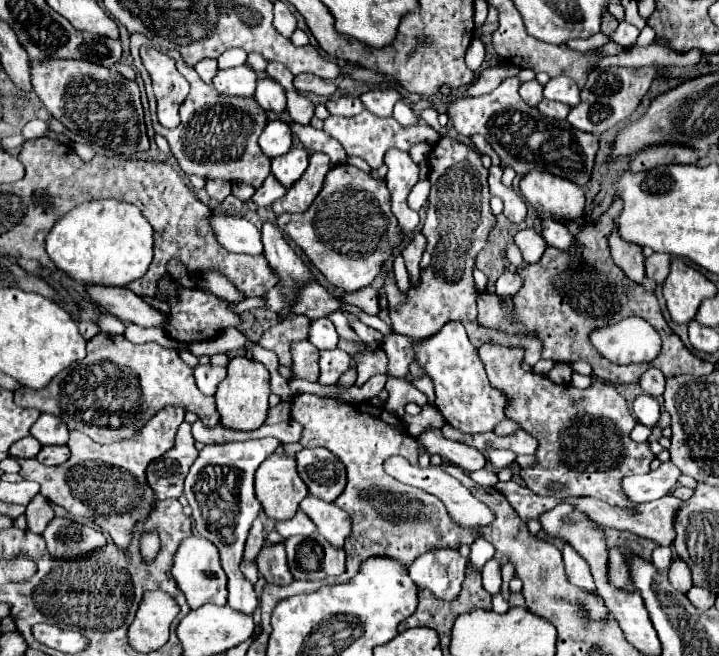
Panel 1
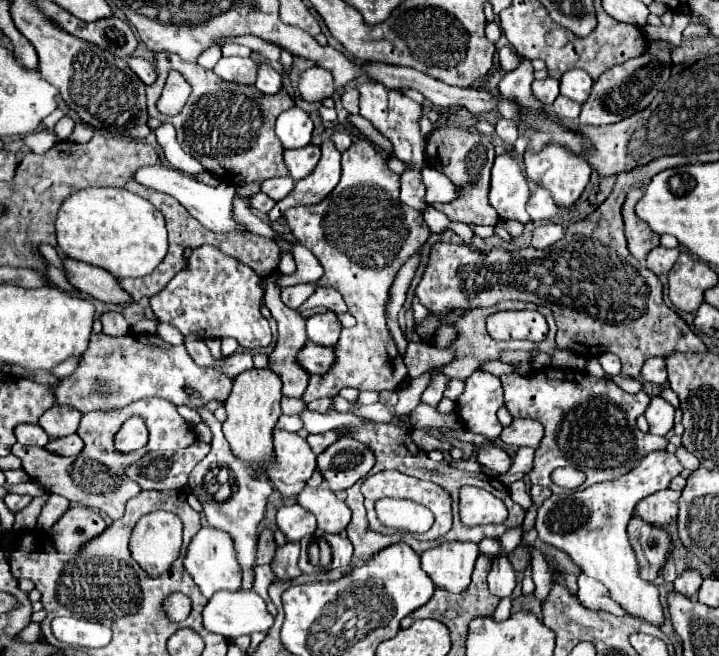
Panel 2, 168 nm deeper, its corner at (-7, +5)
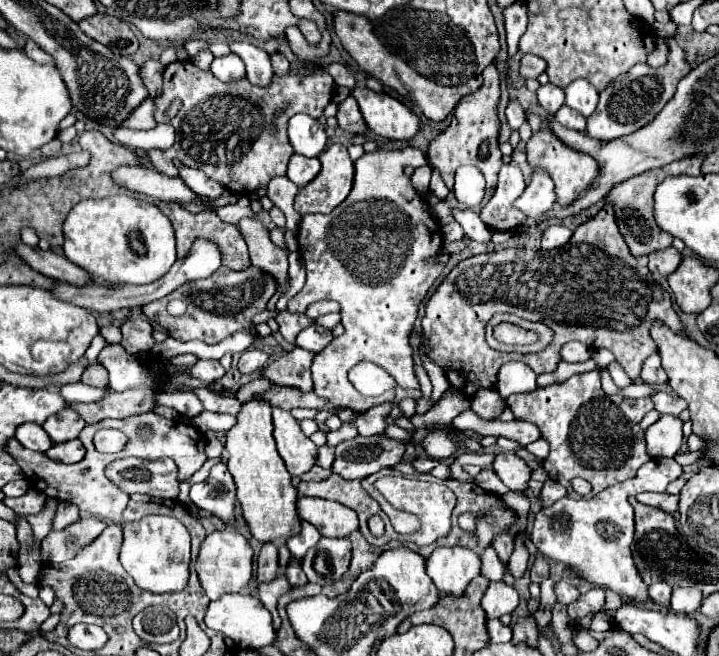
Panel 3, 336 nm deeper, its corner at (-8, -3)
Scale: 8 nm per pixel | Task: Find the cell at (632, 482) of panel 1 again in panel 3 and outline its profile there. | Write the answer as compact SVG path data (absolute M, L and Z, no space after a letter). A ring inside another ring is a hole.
M652 458L638 470L636 478L614 484L590 500L574 500L566 496L556 500L552 506L542 508L534 518L530 538L542 556L562 562L592 584L608 586L622 596L630 596L634 606L644 606L648 600L648 586L642 582L630 552L635 521L628 496L640 492L662 492L680 476L682 466L674 458Z

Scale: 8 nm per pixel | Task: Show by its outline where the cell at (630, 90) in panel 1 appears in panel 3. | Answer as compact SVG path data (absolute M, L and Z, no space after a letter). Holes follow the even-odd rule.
M674 38L668 40L668 46L670 46L668 62L662 68L638 70L638 66L634 66L634 68L630 68L630 72L618 76L618 80L612 80L612 84L608 84L608 88L600 96L598 108L588 118L588 128L586 128L588 136L598 138L598 140L622 138L622 136L628 136L628 134L640 130L642 126L650 124L656 118L656 114L674 96L678 82L686 76L686 72L692 70L692 66L686 62L684 50L676 44Z

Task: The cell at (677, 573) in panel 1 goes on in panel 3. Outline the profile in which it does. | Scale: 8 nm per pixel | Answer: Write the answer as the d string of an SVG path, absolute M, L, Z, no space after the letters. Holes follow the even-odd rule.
M674 588L672 592L672 610L678 614L692 614L702 604L702 592L698 588Z

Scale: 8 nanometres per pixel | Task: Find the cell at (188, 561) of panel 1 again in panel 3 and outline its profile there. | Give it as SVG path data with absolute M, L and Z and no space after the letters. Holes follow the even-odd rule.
M216 530L206 536L200 556L196 560L196 572L200 576L202 588L210 600L218 600L222 594L240 592L252 578L252 546L236 530Z

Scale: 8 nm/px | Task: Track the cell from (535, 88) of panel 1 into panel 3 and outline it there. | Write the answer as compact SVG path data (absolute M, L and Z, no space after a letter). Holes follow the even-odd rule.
M548 82L538 88L538 102L548 114L554 116L560 110L560 106L564 104L564 90Z

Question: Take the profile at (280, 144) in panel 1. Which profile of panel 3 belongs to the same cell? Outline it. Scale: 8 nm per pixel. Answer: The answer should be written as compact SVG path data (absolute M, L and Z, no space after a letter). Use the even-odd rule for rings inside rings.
M294 114L288 122L290 144L296 154L318 156L326 148L326 128L308 114Z

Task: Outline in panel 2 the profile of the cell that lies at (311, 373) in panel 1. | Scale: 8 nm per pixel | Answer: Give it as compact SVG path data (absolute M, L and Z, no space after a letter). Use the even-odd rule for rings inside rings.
M275 274L265 278L265 296L263 296L263 302L265 306L271 310L273 318L277 320L279 324L279 342L275 346L275 350L271 352L269 360L271 360L271 370L283 380L283 396L295 396L295 398L301 398L301 394L305 392L307 388L307 380L309 380L309 372L305 368L301 368L297 364L297 354L299 350L307 344L307 332L305 332L305 320L303 316L297 312L297 310L291 310L287 308L281 298L279 298L279 288L275 286Z

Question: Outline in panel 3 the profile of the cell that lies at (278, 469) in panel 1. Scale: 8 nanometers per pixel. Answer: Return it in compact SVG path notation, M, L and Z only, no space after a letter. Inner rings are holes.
M274 406L272 422L274 422L274 440L288 472L292 476L308 472L316 464L318 452L316 444L302 432L298 420L290 414L290 410Z

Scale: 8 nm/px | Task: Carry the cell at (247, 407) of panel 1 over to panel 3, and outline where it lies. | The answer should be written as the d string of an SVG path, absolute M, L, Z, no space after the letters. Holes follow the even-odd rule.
M250 400L250 404L242 406L236 426L226 432L226 452L228 470L236 484L236 498L250 534L264 544L296 536L300 532L300 516L296 512L298 490L292 486L292 476L276 450L272 438L272 408L264 400Z

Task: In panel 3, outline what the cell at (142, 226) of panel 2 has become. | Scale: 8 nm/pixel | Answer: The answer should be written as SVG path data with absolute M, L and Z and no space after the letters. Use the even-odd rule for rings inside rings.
M130 196L78 202L64 222L62 250L70 262L110 284L150 284L176 262L172 222L154 204Z

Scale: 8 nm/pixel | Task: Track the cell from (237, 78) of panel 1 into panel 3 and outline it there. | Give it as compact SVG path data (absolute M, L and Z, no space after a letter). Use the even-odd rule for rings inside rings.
M226 54L226 56L214 58L212 64L210 64L210 70L222 82L238 80L238 78L242 78L246 74L244 72L244 64L242 64L240 56L236 56L236 54Z

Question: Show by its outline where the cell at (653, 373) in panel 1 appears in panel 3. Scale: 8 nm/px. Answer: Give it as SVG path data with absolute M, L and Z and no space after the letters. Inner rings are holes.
M654 352L646 358L646 362L642 364L642 372L640 372L642 382L650 384L650 386L662 386L666 384L666 372L660 366L660 356Z

